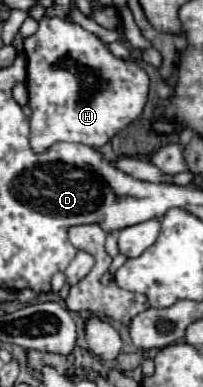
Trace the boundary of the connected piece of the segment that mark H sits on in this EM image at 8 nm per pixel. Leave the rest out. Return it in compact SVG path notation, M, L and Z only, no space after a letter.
M42 18L40 20L40 26L36 30L36 34L24 38L24 54L28 56L28 80L26 80L26 86L28 86L28 94L30 94L30 100L28 100L28 106L32 110L32 118L30 118L30 146L36 154L42 154L46 152L50 146L54 146L56 142L78 142L78 144L86 144L86 146L94 146L94 148L100 148L104 146L106 142L112 140L112 136L116 136L122 128L126 128L130 122L138 120L140 114L144 112L144 106L146 106L146 100L148 100L148 86L150 86L150 80L148 80L148 74L136 64L136 62L124 62L120 58L116 58L110 50L106 50L104 42L94 36L92 32L84 30L82 26L78 26L76 22L68 22L68 20L62 20L62 18Z

